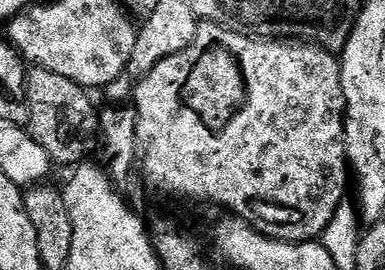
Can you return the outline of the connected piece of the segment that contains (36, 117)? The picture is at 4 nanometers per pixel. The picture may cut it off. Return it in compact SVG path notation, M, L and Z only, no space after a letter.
M30 67L25 78L25 105L29 111L29 123L27 131L43 150L47 150L50 161L57 164L80 165L90 159L89 151L93 143L99 140L99 108L93 105L93 100L86 89L80 88L71 78L63 78L63 74L55 74L51 70Z

